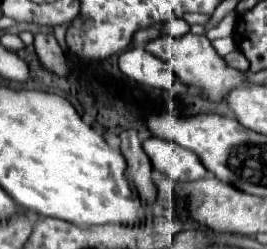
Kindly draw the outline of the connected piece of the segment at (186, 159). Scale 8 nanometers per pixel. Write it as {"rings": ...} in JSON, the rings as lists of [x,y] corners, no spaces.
{"rings":[[[149,136],[143,142],[143,150],[151,158],[153,168],[165,172],[171,180],[191,182],[191,180],[199,180],[207,174],[201,160],[191,150],[187,150],[171,140],[163,140],[159,136]]]}

